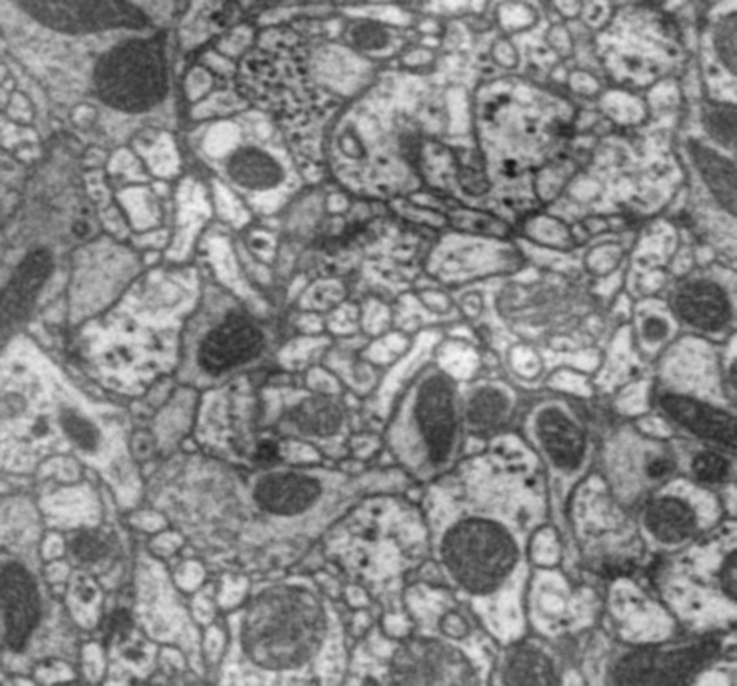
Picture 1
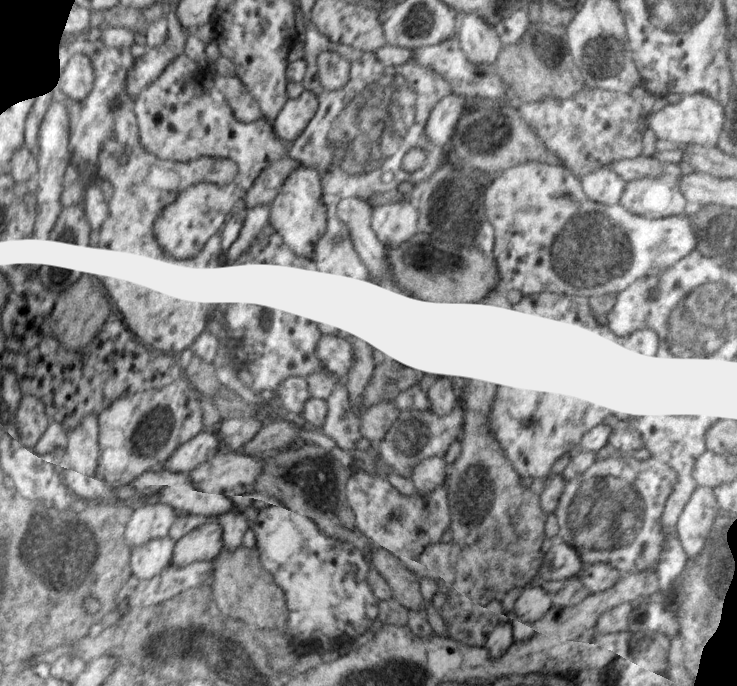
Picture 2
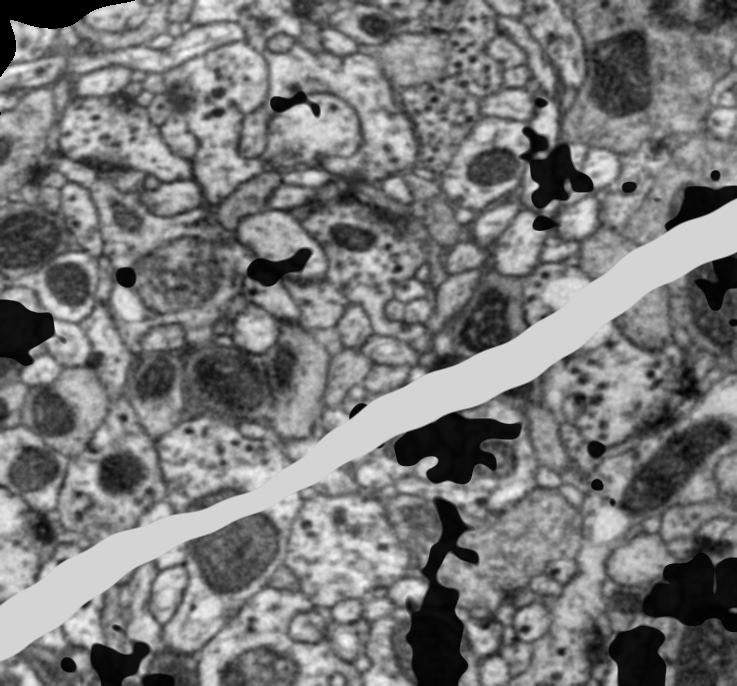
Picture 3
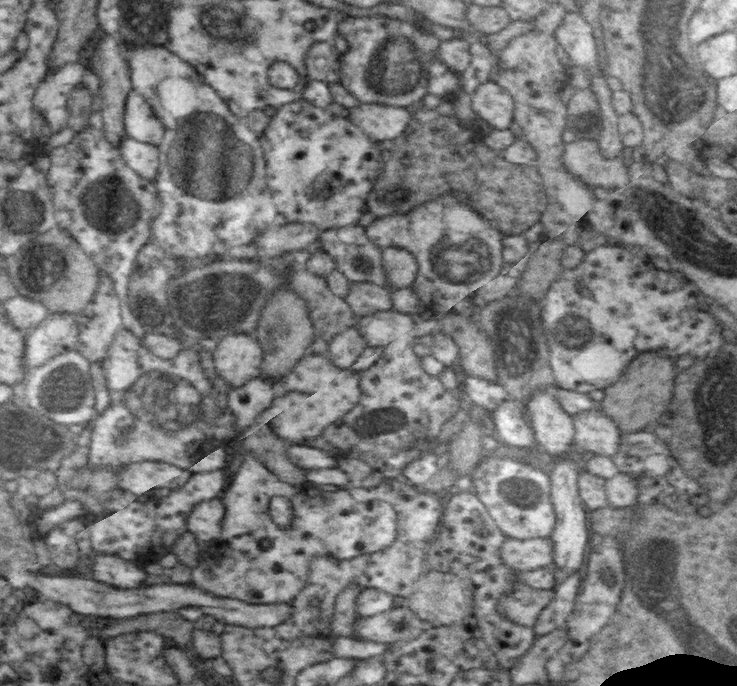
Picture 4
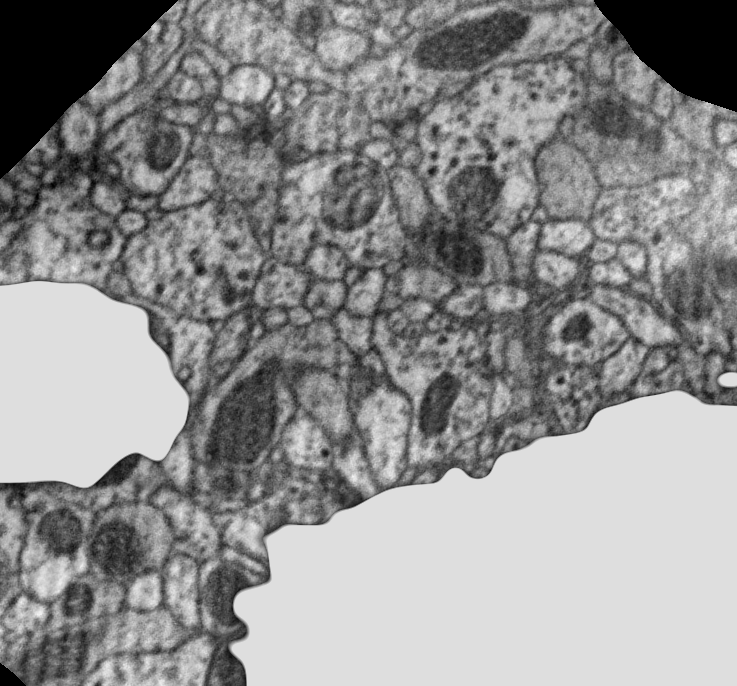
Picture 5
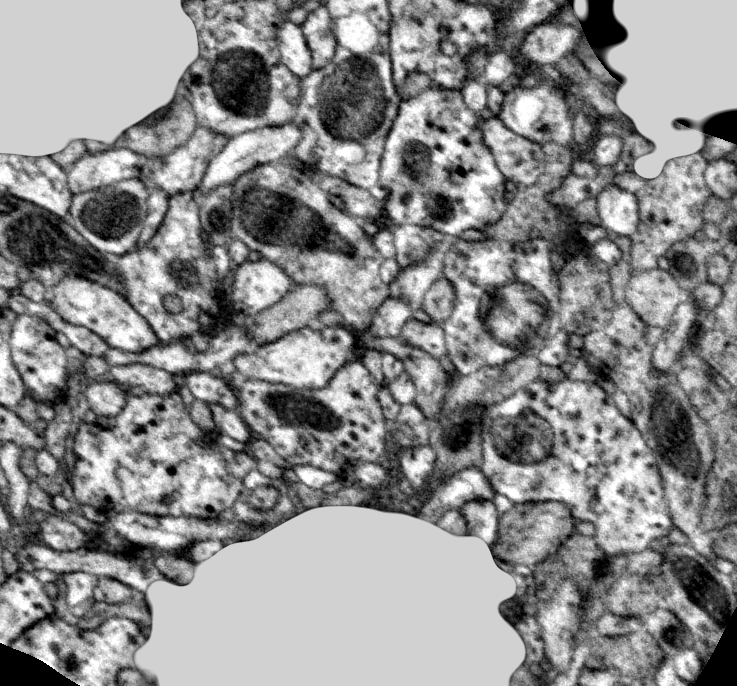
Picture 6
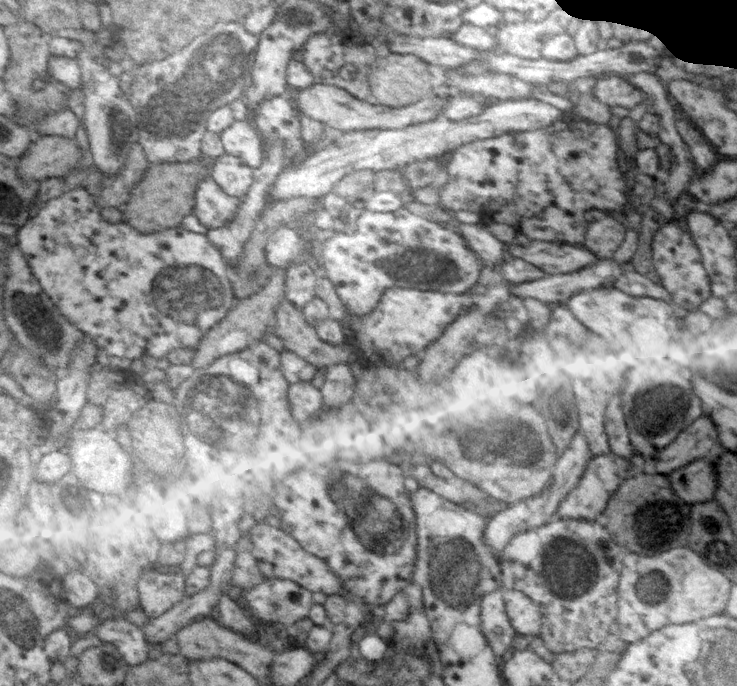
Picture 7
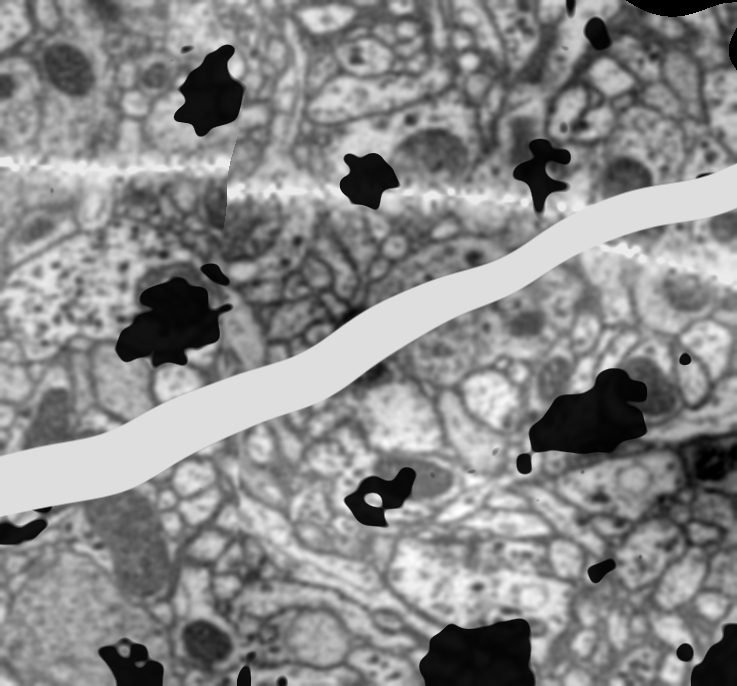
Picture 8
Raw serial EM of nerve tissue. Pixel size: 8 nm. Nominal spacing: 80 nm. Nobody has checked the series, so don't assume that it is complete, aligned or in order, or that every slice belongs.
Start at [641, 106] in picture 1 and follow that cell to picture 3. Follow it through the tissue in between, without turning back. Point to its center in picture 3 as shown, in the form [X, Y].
[107, 80]

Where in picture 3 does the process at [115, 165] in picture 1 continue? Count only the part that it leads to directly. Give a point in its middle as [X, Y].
[603, 167]

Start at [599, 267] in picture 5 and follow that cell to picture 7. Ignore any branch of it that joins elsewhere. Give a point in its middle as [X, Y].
[240, 139]

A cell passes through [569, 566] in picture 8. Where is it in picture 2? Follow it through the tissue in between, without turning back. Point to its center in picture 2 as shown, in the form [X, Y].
[243, 108]

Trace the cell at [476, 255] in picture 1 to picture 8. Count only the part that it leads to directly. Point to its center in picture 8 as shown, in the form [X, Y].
[394, 417]

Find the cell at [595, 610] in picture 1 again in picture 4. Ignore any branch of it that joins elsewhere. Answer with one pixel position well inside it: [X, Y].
[141, 122]

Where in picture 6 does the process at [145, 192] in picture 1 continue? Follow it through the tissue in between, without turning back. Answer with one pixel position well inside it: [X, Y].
[482, 517]

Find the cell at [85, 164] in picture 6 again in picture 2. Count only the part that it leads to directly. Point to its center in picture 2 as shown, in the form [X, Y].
[480, 44]

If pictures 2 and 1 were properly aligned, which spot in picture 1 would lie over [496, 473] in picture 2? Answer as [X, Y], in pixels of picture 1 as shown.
[318, 510]

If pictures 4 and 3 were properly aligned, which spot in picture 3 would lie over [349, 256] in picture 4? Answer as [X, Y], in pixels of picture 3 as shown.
[377, 459]

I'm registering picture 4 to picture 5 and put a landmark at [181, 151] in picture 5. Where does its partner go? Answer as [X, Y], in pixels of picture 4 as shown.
[399, 91]

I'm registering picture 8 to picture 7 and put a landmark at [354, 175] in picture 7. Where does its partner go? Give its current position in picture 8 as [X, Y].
[305, 539]

